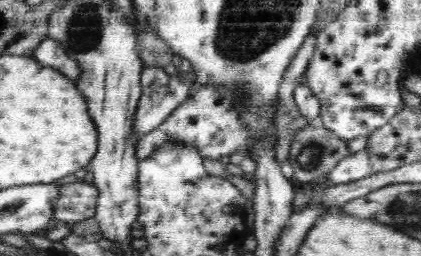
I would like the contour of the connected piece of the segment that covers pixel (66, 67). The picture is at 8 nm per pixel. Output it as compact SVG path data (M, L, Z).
M49 37L42 39L41 42L34 47L32 58L43 67L57 69L59 73L64 74L74 83L81 76L81 67L79 63L61 48L61 45Z

